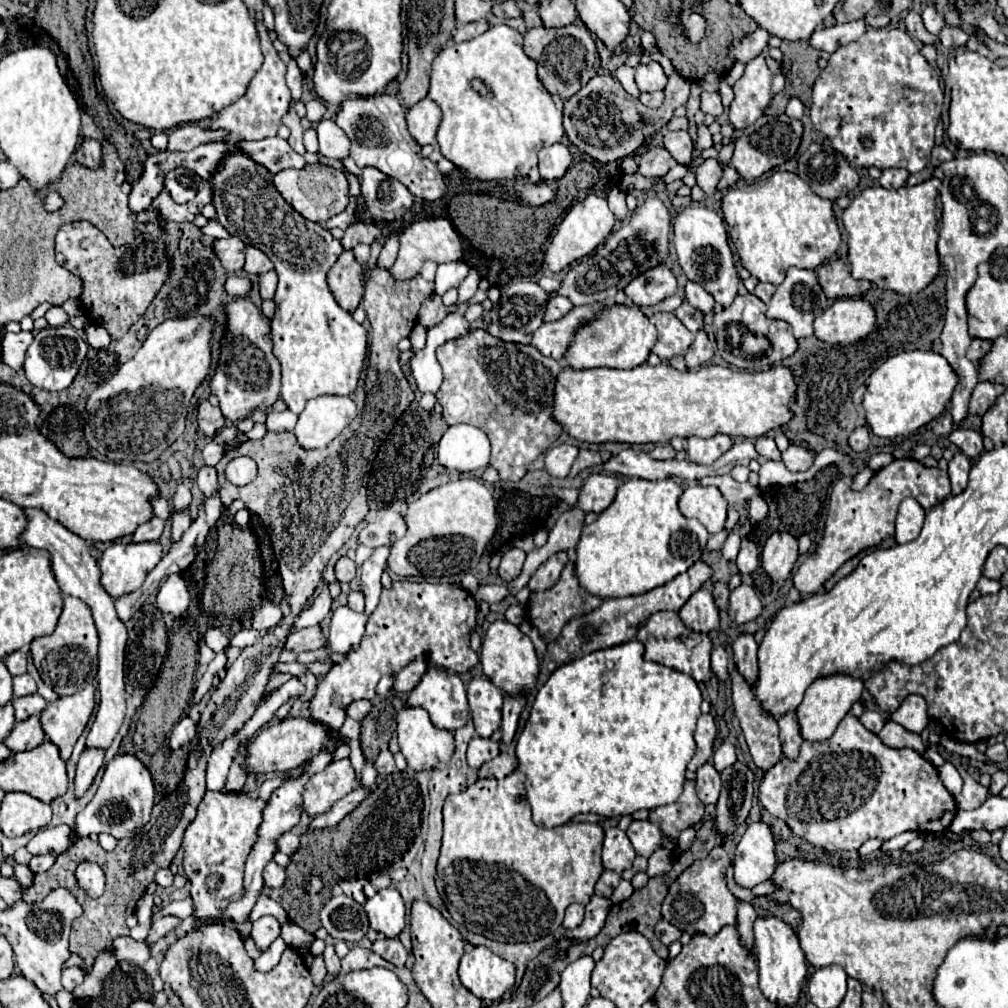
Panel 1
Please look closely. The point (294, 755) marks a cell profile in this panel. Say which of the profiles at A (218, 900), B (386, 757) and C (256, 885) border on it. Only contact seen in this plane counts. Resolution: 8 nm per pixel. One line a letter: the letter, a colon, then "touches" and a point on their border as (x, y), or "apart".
A: touches (277, 774)
B: apart
C: touches (317, 754)

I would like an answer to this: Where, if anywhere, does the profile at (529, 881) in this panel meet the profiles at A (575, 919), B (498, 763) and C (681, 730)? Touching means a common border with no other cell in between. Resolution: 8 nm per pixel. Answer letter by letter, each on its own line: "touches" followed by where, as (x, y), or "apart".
A: touches (567, 907)
B: touches (496, 777)
C: touches (530, 806)

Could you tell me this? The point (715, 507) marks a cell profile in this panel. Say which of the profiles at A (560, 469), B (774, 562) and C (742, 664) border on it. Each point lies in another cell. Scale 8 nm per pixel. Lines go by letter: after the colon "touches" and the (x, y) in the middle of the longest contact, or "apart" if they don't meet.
A: apart
B: apart
C: apart

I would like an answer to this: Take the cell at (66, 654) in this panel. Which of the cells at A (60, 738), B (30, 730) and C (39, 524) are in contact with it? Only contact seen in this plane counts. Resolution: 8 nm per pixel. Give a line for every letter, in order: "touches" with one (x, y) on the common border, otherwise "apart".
A: touches (77, 690)
B: apart
C: touches (91, 615)

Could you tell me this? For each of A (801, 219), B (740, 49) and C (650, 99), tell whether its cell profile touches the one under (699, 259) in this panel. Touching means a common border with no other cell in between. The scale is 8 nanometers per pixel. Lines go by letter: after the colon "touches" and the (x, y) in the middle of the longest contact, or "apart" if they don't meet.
A: touches (726, 224)
B: apart
C: apart

